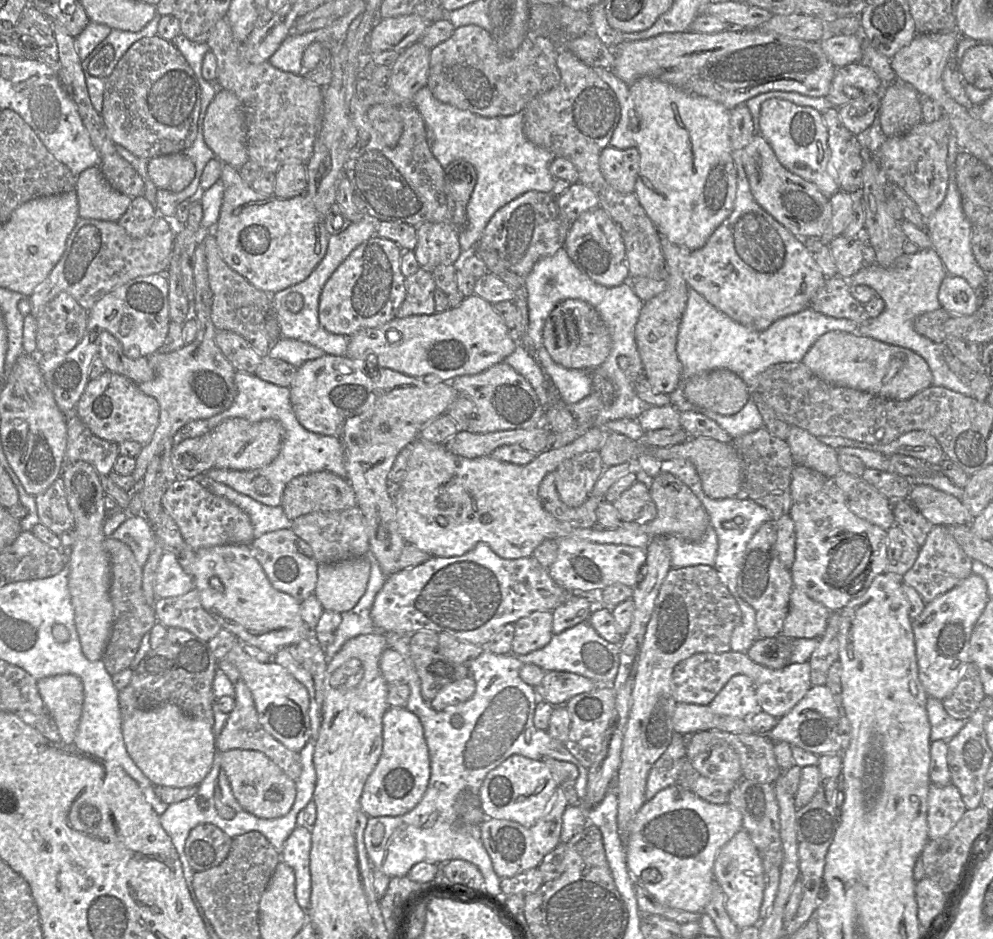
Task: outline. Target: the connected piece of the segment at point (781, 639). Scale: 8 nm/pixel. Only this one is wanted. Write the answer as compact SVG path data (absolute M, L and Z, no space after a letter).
M782 634L772 638L759 638L746 651L746 655L756 664L782 669L789 664L791 640Z

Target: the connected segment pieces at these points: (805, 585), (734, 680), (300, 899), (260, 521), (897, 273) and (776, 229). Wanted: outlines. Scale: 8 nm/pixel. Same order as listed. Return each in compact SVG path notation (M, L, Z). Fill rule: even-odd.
M795 465L791 476L789 516L796 532L795 560L791 568L793 587L827 607L841 611L849 602L861 597L874 578L885 572L887 564L887 531L850 511L833 478L805 466Z
M743 674L732 676L708 706L714 714L742 719L760 710L753 682Z
M297 826L286 839L280 853L280 860L294 871L296 900L306 912L311 900L310 851L311 831Z
M206 473L197 475L193 479L212 494L229 500L246 512L251 520L255 538L268 532L291 527L292 520L286 516L281 506L264 505L249 496L214 481Z
M933 247L920 249L914 254L902 254L890 267L877 263L866 263L847 281L850 286L864 284L872 288L875 295L885 302L883 312L858 326L857 333L881 342L910 349L920 355L932 373L932 385L942 386L957 393L972 396L967 382L956 375L947 365L945 344L935 343L914 329L914 319L924 313L939 309L938 292L947 275L944 264Z
M746 104L730 110L730 143L737 170L737 190L733 211L715 229L705 245L696 250L680 248L679 269L689 288L737 323L754 331L764 331L775 321L810 307L826 277L807 250L804 240L793 235L754 199L742 165L742 151L755 135L752 116Z

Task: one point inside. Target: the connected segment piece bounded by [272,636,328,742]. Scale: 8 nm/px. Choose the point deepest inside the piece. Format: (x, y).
(306, 661)

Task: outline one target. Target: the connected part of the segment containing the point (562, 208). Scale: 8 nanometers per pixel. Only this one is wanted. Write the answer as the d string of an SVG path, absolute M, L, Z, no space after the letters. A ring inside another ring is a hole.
M579 182L571 183L569 188L555 199L560 218L569 223L573 223L584 212L599 206L596 194Z

